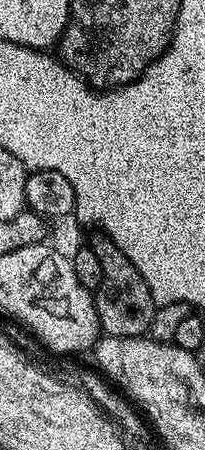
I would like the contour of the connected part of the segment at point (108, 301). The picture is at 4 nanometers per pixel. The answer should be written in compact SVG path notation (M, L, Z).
M103 232L93 235L90 245L94 256L98 256L102 264L102 284L94 292L100 329L107 336L143 338L151 331L148 329L158 313L156 302L150 296L150 288L146 288L146 280L142 280L138 268L126 260L126 255L122 248L118 248L118 244L114 244Z

